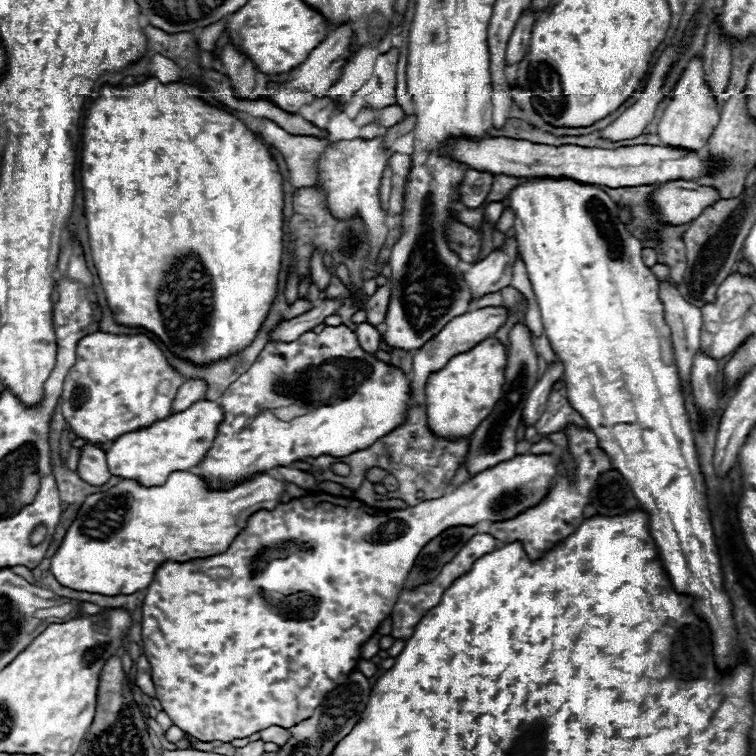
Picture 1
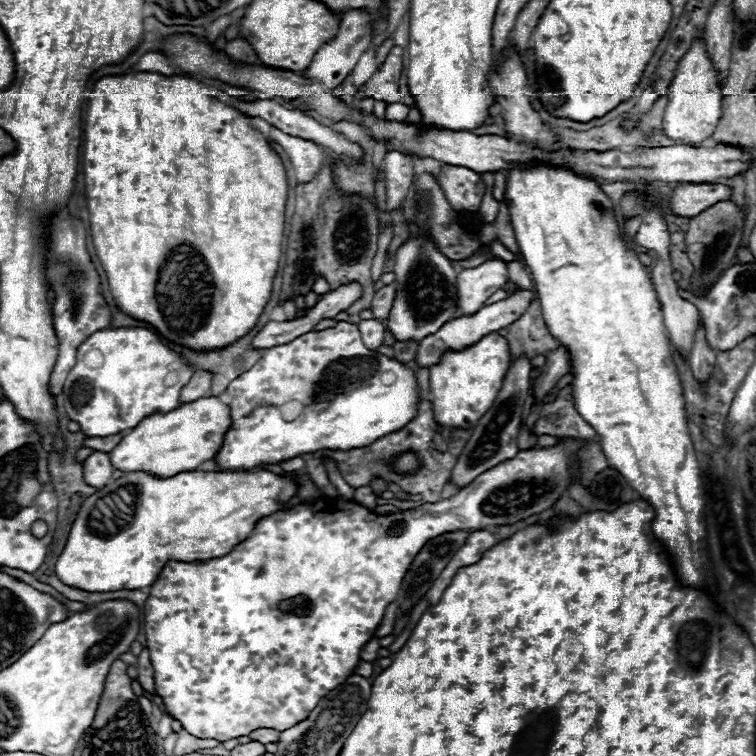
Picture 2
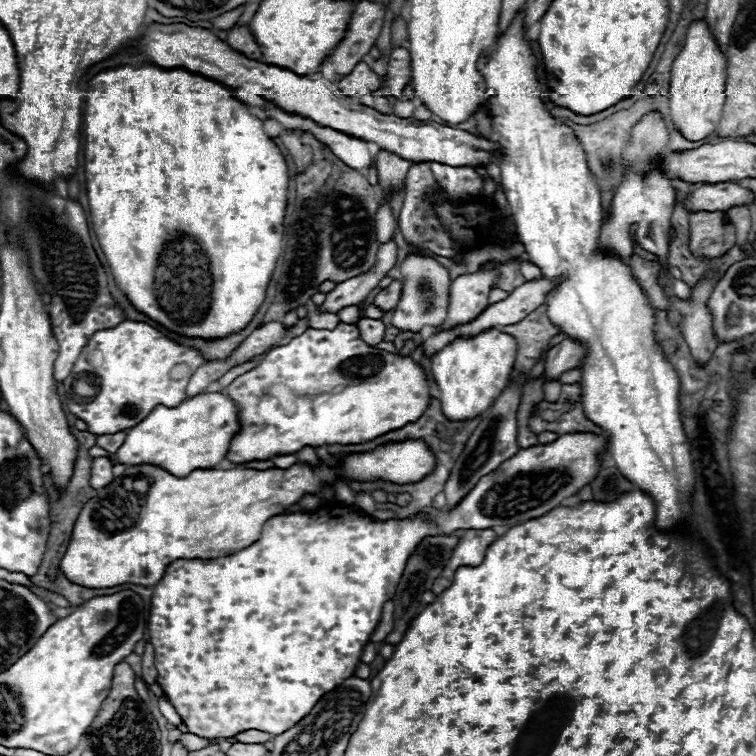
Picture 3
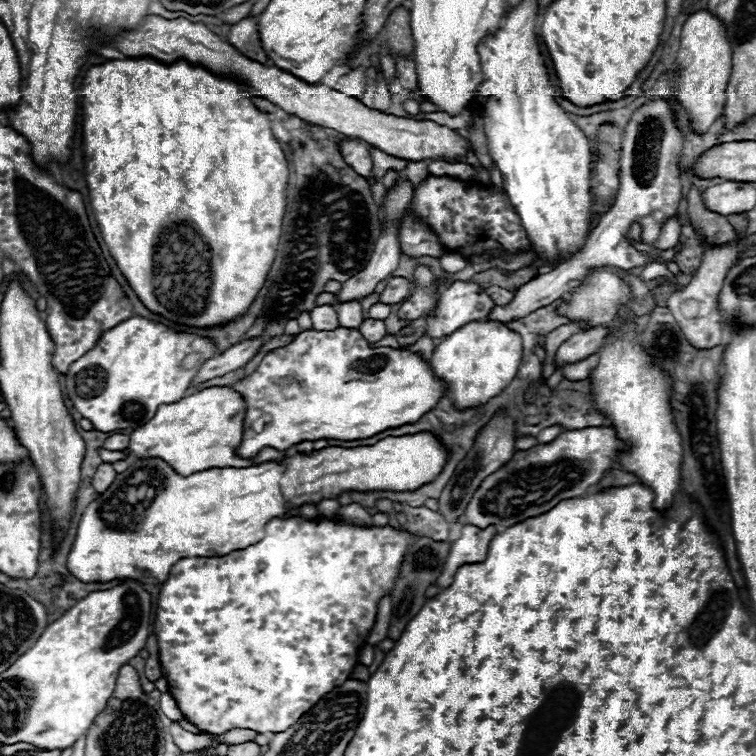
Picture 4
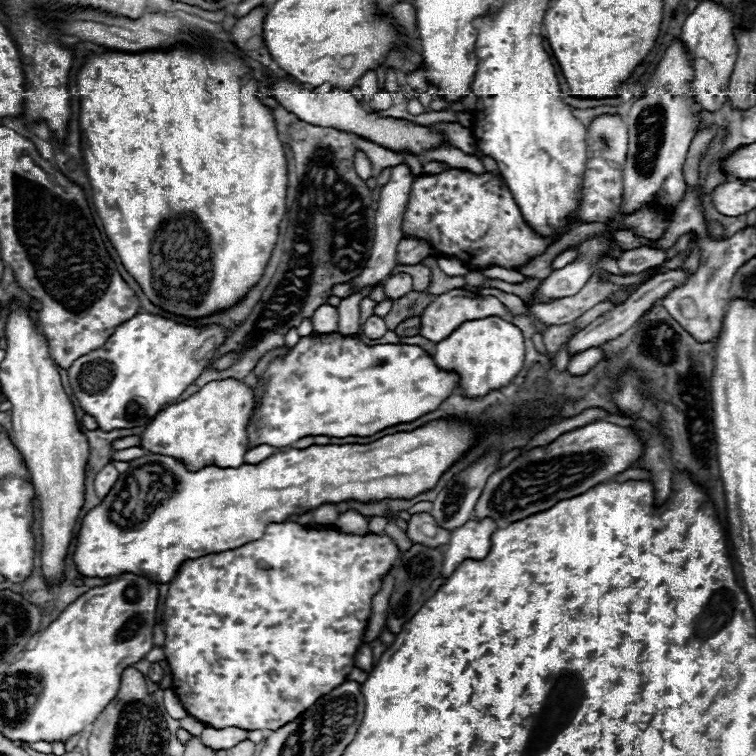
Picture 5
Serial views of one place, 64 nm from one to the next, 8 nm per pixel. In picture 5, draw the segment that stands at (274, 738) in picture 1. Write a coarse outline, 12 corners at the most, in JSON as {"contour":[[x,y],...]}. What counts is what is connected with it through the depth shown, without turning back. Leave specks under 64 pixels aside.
{"contour":[[204,726],[200,740],[214,750],[248,740],[248,730]]}

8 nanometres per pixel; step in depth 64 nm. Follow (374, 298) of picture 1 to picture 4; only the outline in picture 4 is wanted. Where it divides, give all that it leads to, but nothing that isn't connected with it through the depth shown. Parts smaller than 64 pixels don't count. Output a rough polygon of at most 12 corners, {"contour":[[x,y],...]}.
{"contour":[[390,278],[378,302],[398,304],[408,296],[406,278]]}

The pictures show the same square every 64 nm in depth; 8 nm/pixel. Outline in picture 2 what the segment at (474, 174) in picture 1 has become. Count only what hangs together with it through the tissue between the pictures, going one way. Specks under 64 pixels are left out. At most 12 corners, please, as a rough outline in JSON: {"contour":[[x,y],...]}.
{"contour":[[442,166],[440,186],[454,210],[476,212],[486,194],[478,172]]}

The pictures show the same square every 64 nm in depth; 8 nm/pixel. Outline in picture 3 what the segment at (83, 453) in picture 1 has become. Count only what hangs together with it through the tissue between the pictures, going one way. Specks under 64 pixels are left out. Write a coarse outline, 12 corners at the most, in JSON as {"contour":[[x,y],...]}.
{"contour":[[104,456],[94,458],[90,486],[96,490],[114,480],[114,462]]}

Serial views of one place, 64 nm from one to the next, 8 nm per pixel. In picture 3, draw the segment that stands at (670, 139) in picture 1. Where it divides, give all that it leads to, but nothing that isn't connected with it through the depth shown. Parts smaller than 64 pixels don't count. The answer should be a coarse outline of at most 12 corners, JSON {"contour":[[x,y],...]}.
{"contour":[[692,22],[670,80],[670,118],[692,142],[714,134],[726,58]]}

